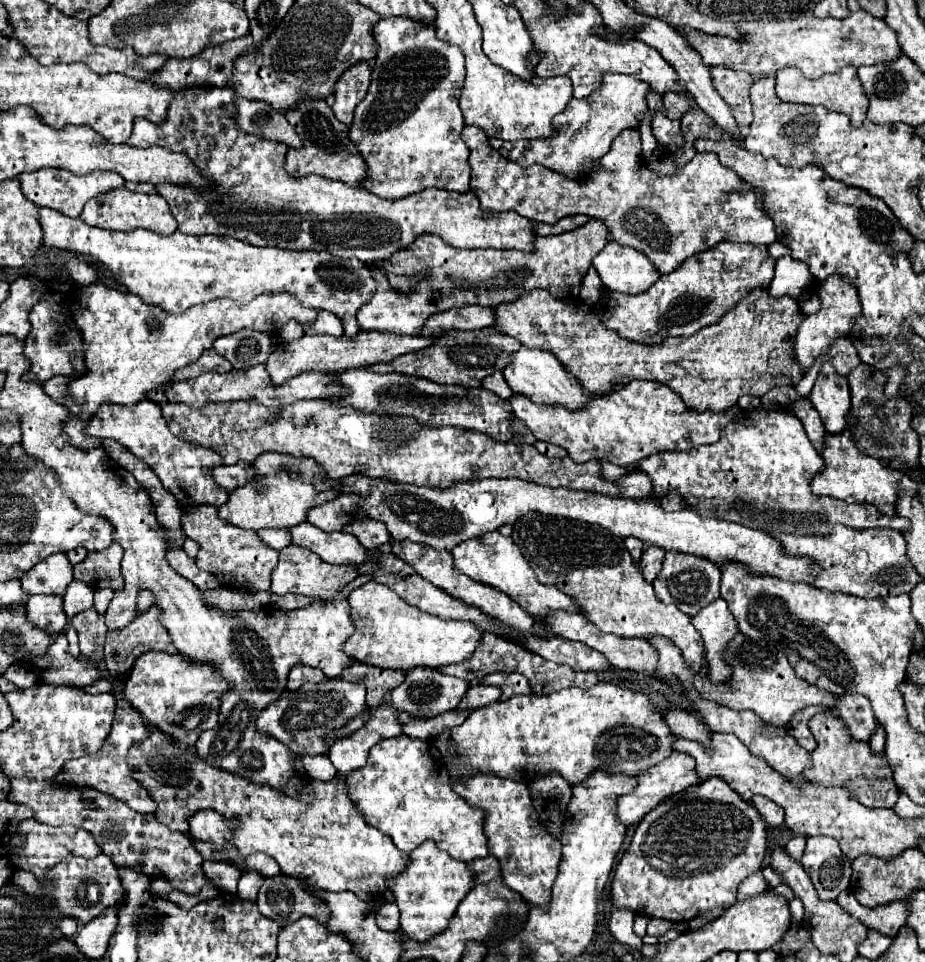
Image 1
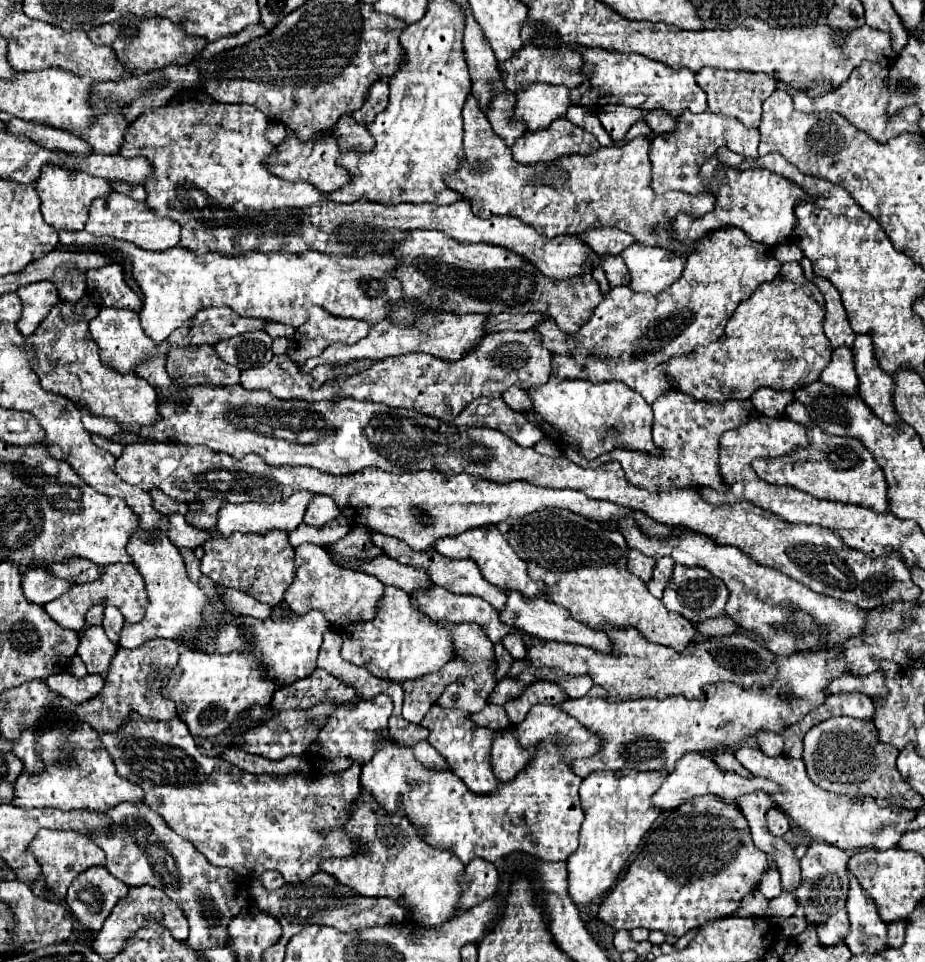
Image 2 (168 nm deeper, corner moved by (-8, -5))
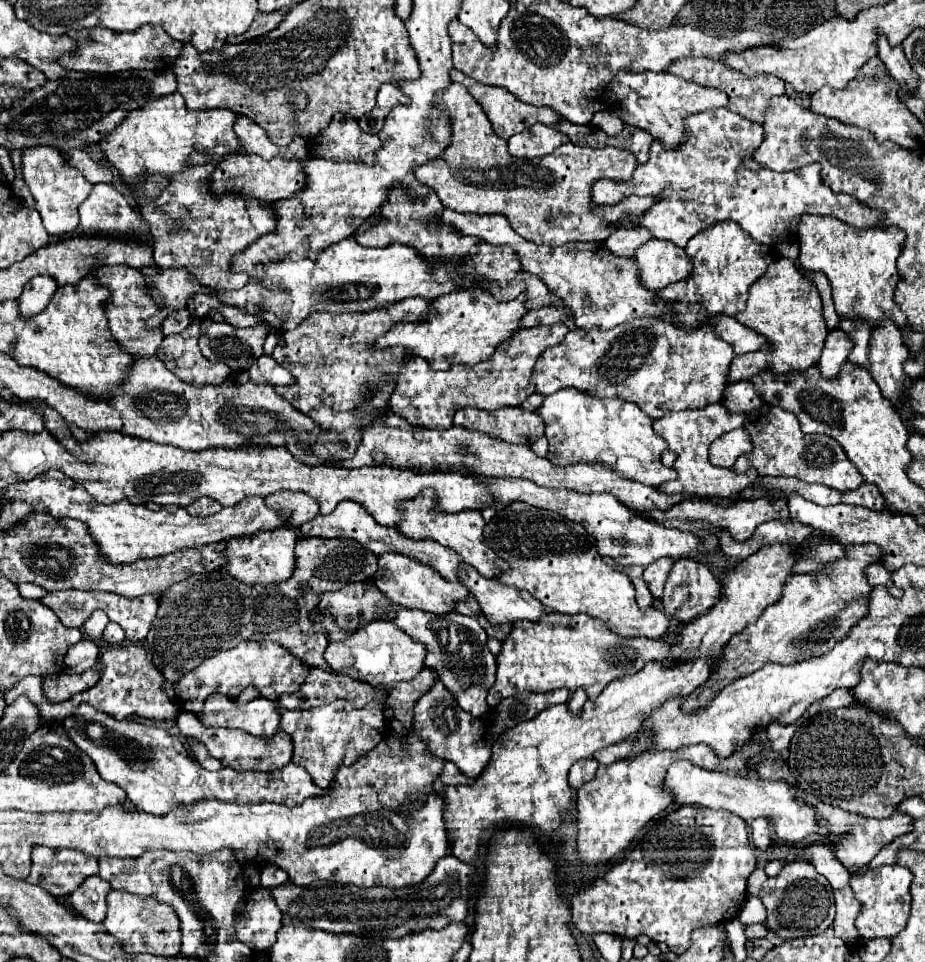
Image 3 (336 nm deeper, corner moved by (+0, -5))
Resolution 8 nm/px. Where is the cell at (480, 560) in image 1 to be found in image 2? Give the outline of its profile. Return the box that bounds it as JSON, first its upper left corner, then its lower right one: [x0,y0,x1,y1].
[434,524,544,598]

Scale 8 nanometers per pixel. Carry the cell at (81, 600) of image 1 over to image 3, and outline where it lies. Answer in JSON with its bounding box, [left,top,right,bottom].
[82,610,108,641]

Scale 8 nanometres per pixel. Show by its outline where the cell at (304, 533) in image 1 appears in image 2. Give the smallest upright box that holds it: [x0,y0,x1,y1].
[346,554,434,594]

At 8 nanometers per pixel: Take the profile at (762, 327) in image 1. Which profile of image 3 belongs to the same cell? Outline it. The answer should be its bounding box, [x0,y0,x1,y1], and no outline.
[728,258,828,382]

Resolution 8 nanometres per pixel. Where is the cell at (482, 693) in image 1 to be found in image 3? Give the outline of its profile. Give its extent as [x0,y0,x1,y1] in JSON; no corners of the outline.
[488,612,700,706]

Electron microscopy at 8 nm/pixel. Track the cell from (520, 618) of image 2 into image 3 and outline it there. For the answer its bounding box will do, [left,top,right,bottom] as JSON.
[460,564,548,624]

